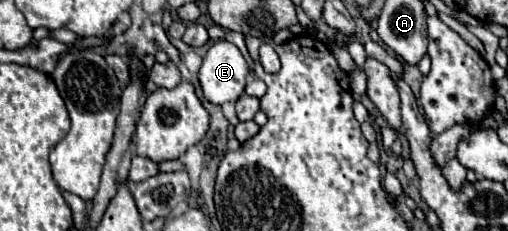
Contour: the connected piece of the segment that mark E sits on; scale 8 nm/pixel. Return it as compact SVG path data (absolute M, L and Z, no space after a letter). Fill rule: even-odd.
M214 41L200 67L204 97L214 105L238 101L238 97L244 95L246 75L248 63L238 47L228 41Z

